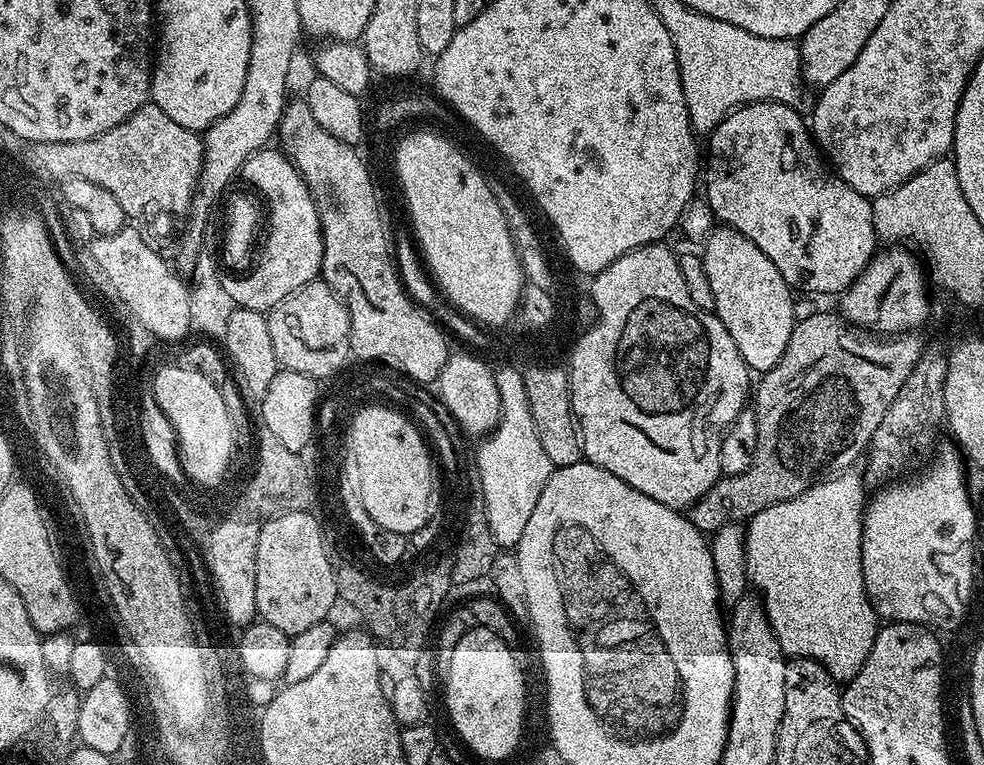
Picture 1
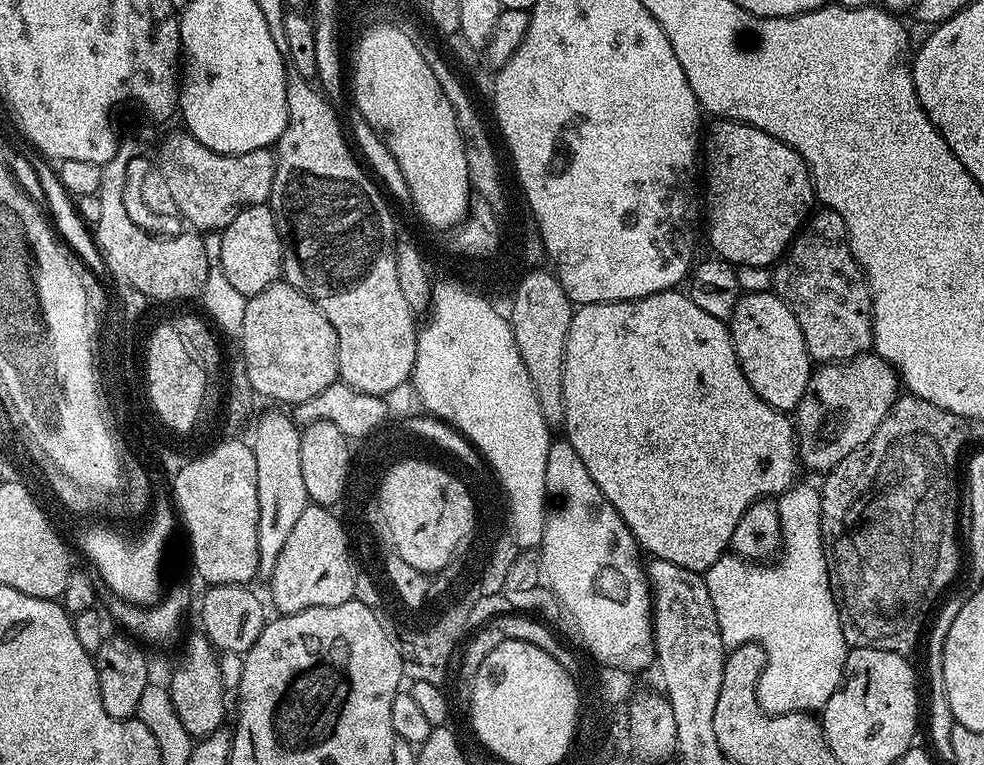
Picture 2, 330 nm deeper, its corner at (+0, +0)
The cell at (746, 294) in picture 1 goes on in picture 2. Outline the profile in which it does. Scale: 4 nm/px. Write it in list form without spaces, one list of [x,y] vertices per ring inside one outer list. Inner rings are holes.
[[[745,291],[741,295],[730,321],[732,345],[740,359],[742,374],[746,374],[746,382],[750,382],[754,394],[776,411],[788,414],[798,406],[802,394],[806,394],[814,364],[806,350],[798,318],[794,318],[775,291],[767,291]]]

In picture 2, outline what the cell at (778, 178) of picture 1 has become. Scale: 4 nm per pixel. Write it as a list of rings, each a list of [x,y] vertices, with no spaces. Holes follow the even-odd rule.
[[[717,119],[708,128],[708,141],[702,144],[702,168],[708,171],[706,220],[708,216],[708,240],[716,251],[713,253],[733,266],[745,264],[748,268],[764,268],[767,264],[775,265],[788,251],[788,245],[804,227],[814,208],[812,176],[804,159],[793,148],[752,124]]]

